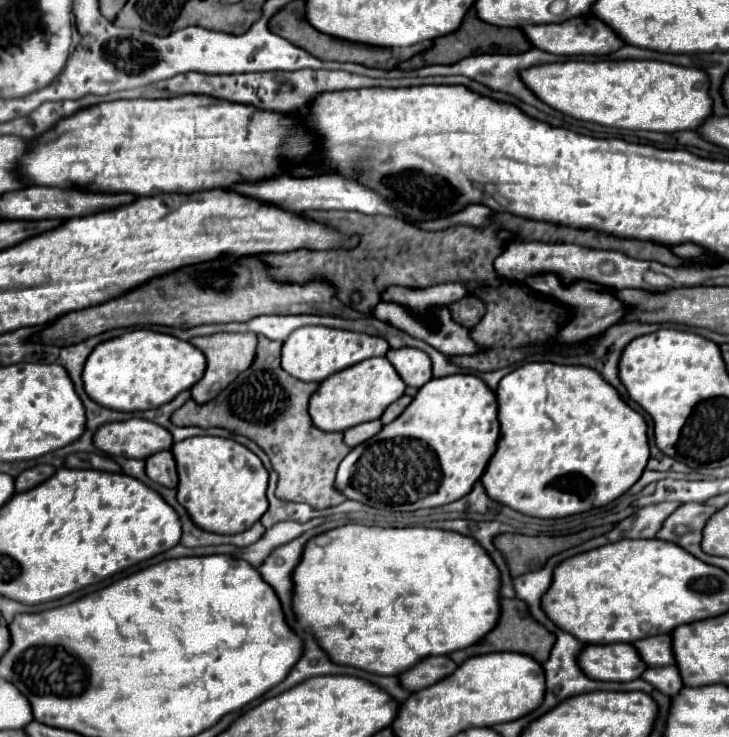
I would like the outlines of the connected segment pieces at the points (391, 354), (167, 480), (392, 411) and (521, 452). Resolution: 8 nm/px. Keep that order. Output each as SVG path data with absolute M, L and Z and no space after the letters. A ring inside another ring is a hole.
M392 348L388 350L386 358L390 360L390 364L396 368L396 372L400 374L400 378L404 380L406 386L412 388L420 388L424 386L428 380L432 380L432 364L426 352L418 350L418 348Z
M166 450L146 458L146 474L156 484L162 484L166 488L176 488L178 474L176 474L176 462L172 452Z
M404 394L404 396L400 396L400 400L392 402L392 404L384 410L384 414L382 414L382 418L380 418L382 424L388 424L388 422L392 422L394 418L398 418L410 402L412 402L412 396L408 396L408 394Z
M526 362L500 380L496 402L500 438L480 482L492 500L522 514L536 518L564 518L606 506L622 496L646 468L650 450L642 414L634 412L592 368Z

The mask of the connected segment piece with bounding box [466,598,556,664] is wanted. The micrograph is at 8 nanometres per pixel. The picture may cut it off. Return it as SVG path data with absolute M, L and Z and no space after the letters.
M502 598L500 600L500 606L502 606L502 614L500 614L500 620L496 624L496 628L486 634L480 642L476 642L474 646L468 646L466 648L466 654L472 658L472 656L478 656L478 654L488 654L488 652L520 652L520 654L528 654L532 658L536 658L540 664L544 664L548 658L550 658L550 650L556 642L554 634L548 632L538 620L532 618L530 610L528 610L528 604L514 598L514 600L506 600Z

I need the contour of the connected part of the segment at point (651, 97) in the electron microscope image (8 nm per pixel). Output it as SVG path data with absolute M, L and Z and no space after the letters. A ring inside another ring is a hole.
M598 60L556 62L522 72L524 84L548 106L614 128L676 132L696 130L712 116L708 74L658 60Z

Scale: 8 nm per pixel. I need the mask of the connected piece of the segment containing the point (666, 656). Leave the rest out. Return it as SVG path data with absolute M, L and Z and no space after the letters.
M652 636L646 640L638 640L638 652L642 652L642 660L664 660L664 662L646 662L650 666L672 666L676 664L672 652L672 636Z

